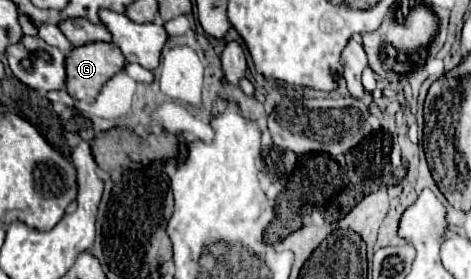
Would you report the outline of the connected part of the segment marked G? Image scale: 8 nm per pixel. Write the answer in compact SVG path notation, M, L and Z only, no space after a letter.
M110 42L74 46L66 56L66 92L72 98L92 104L100 86L124 68L122 52Z

